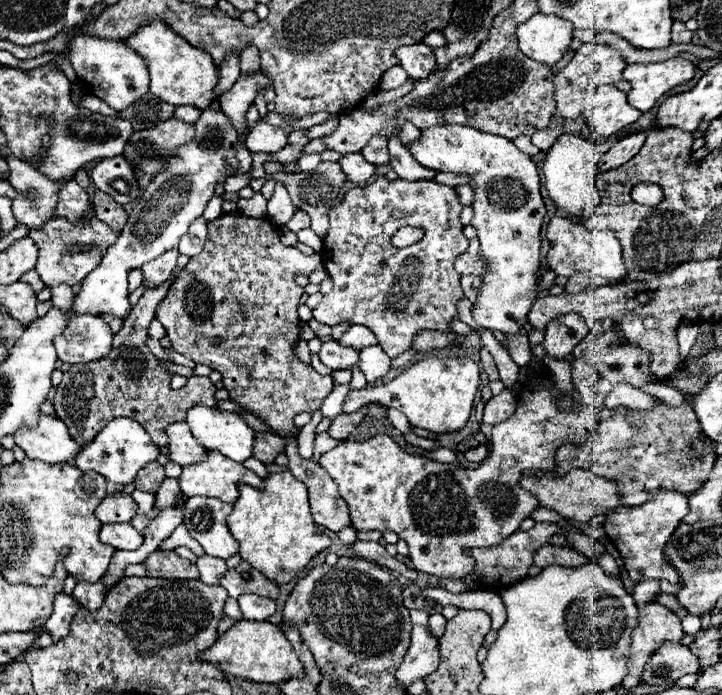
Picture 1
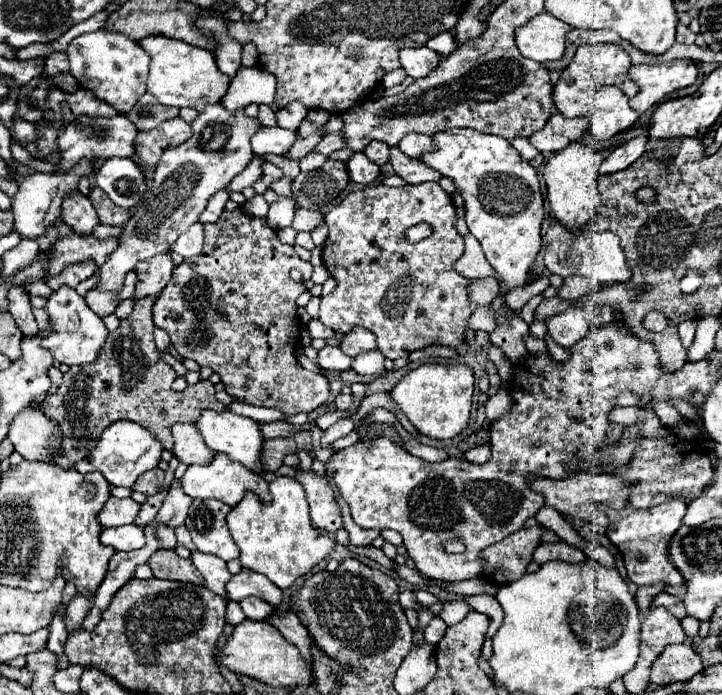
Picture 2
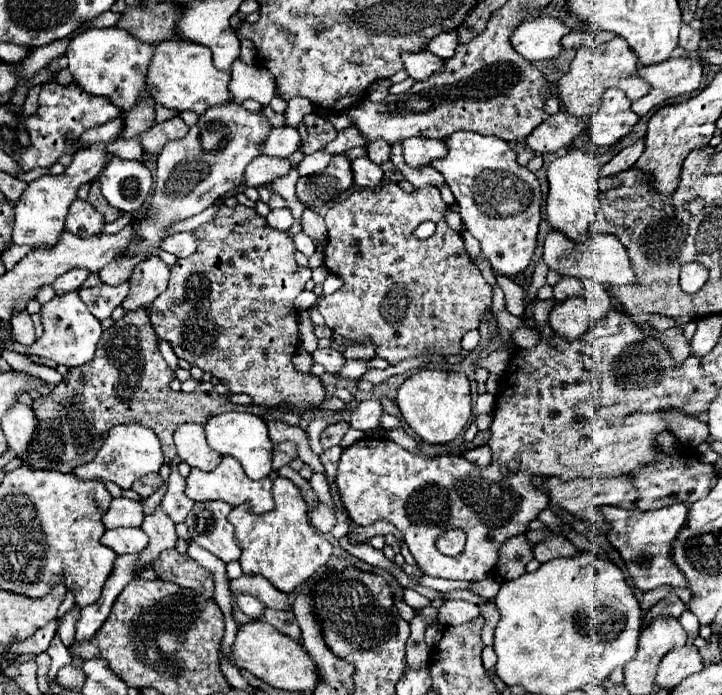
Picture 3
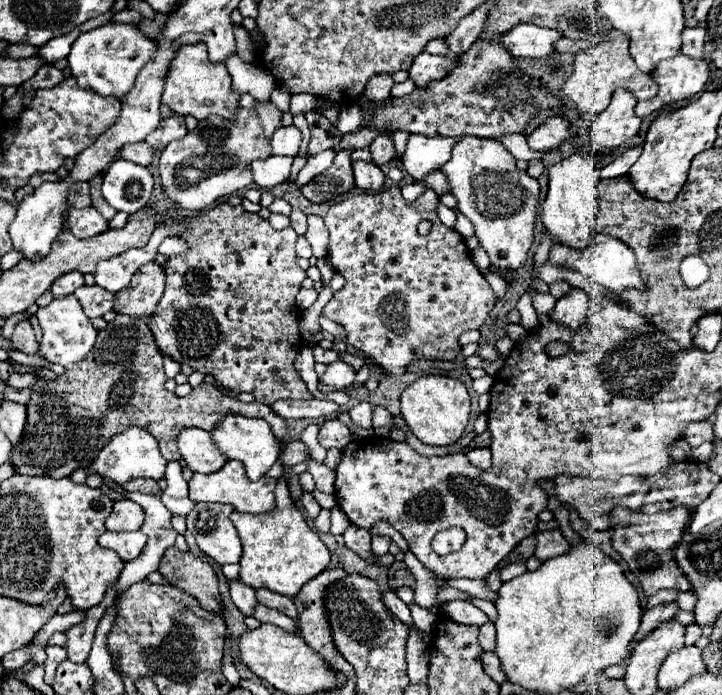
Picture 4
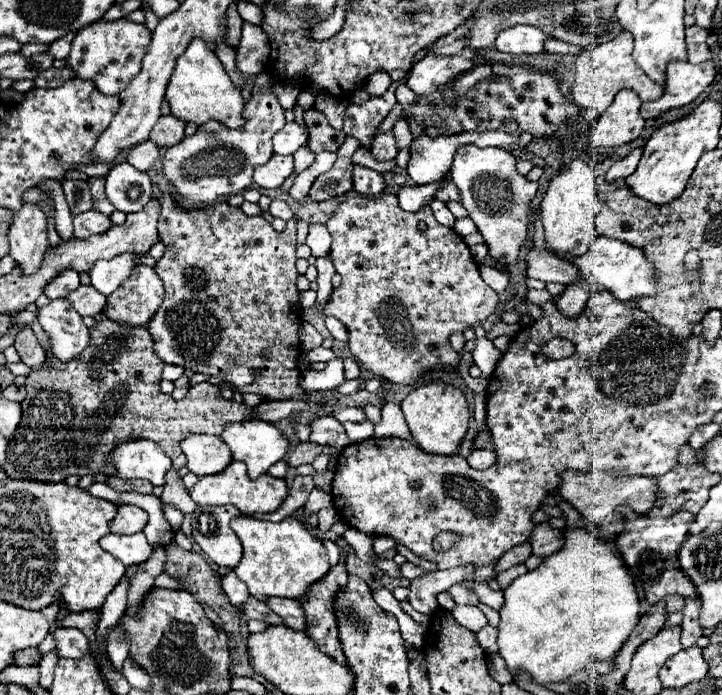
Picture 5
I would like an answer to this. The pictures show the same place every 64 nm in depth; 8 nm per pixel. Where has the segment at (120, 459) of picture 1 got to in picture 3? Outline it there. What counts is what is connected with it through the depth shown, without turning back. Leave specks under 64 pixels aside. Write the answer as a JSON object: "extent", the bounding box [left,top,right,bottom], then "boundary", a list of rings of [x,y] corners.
{"extent":[74,424,164,488],"boundary":[[[118,424],[112,428],[102,444],[102,448],[96,452],[94,460],[90,464],[82,464],[80,468],[74,468],[74,474],[78,478],[104,478],[108,482],[118,484],[120,488],[132,488],[134,480],[138,480],[144,474],[158,472],[164,464],[164,454],[160,448],[160,440],[152,430],[140,424]]]}

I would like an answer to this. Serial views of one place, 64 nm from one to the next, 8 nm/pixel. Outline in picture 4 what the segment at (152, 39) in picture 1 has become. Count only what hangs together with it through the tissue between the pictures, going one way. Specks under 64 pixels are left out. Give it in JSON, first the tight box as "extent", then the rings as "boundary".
{"extent":[162,44,240,120],"boundary":[[[186,44],[176,50],[176,56],[168,68],[168,76],[164,76],[162,104],[180,116],[190,114],[196,120],[204,120],[210,114],[220,114],[228,120],[234,120],[232,114],[238,108],[238,100],[240,96],[230,88],[230,74],[226,66],[210,62],[206,44]]]}

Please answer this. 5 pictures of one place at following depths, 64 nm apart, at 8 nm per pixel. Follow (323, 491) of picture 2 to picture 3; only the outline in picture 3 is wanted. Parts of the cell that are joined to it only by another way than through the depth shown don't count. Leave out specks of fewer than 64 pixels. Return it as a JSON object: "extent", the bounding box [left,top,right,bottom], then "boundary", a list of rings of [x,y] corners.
{"extent":[310,502,336,532],"boundary":[[[316,502],[316,506],[310,510],[310,522],[314,528],[318,528],[320,532],[330,532],[336,524],[336,512],[332,504],[324,504],[324,502]]]}

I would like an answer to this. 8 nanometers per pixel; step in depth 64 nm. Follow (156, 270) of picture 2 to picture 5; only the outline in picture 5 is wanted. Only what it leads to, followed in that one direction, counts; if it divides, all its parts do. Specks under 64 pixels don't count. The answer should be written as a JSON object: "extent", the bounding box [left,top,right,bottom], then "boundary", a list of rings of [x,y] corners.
{"extent":[104,264,164,326],"boundary":[[[140,264],[130,278],[108,296],[104,314],[110,320],[126,322],[132,326],[148,324],[164,300],[164,286],[152,266]]]}

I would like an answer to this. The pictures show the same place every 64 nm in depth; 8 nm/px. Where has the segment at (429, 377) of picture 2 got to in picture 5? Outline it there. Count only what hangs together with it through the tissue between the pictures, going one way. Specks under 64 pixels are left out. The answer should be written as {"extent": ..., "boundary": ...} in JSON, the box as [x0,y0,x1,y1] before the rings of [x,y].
{"extent":[400,380,470,456],"boundary":[[[440,380],[426,382],[426,384],[420,384],[418,388],[414,388],[402,400],[400,406],[408,420],[408,428],[414,436],[414,440],[420,444],[420,448],[424,448],[430,454],[442,454],[442,456],[450,456],[458,450],[458,446],[468,430],[468,418],[470,418],[468,402],[460,388],[440,382]]]}

